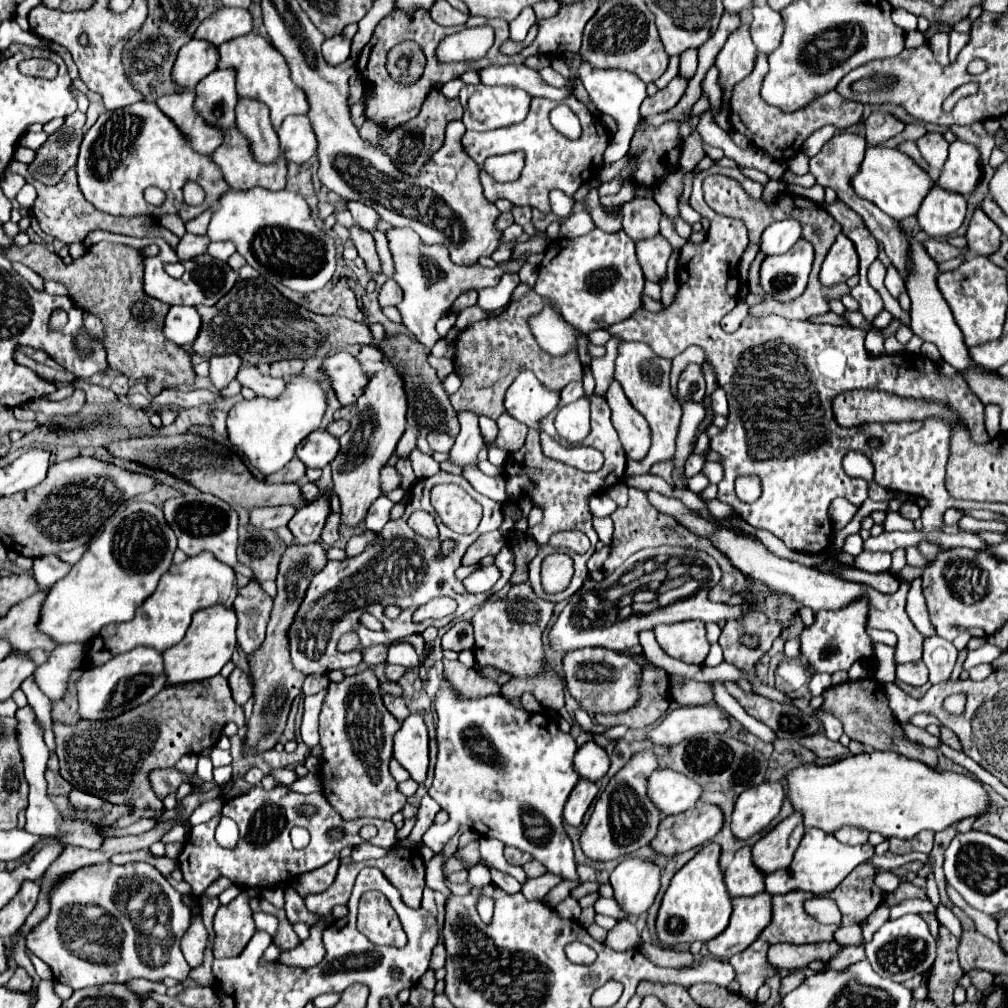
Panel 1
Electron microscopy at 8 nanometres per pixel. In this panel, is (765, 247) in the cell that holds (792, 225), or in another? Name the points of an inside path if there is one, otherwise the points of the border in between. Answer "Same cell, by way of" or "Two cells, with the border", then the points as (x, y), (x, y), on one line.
Same cell, by way of (778, 233)

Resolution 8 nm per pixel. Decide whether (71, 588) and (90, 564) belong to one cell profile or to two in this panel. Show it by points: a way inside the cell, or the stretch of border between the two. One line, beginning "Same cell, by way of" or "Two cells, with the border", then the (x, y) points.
Same cell, by way of (82, 580)

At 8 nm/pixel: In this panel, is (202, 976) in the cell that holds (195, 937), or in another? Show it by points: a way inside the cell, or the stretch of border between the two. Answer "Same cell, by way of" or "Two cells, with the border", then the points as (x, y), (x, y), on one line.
Two cells, with the border (191, 968), (194, 969), (195, 967), (199, 967), (200, 965), (202, 965), (203, 953), (207, 946), (209, 945)

